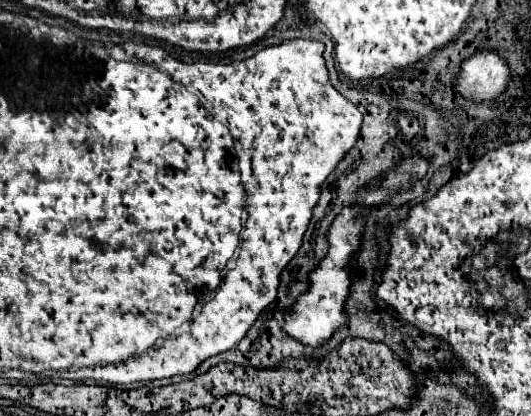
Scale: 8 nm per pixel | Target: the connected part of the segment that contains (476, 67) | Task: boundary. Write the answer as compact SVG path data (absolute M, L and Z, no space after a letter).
M481 52L463 62L459 92L477 102L493 100L505 90L509 78L511 70L501 56L495 52Z

